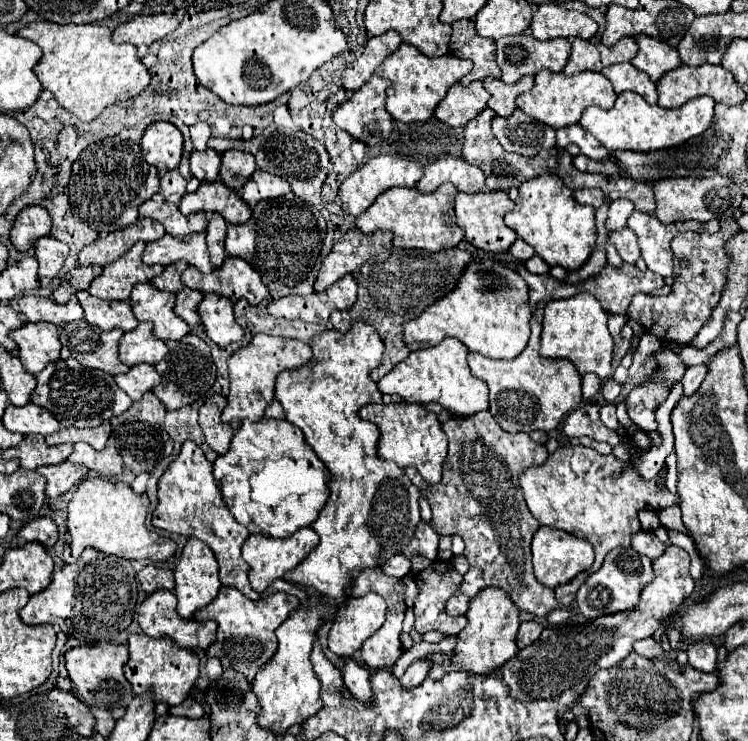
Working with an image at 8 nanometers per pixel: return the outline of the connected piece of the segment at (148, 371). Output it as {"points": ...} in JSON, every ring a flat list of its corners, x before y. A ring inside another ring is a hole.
{"points":[[138,364,130,368,130,372,116,376,116,384,120,386,120,390,124,390,132,400,140,400,142,394,158,386,160,380,160,374,150,364]]}

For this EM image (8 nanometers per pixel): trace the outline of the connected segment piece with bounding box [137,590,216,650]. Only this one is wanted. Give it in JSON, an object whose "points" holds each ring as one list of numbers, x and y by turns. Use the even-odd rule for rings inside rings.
{"points":[[158,590,152,596,148,596,137,610,137,619,142,628,142,632,150,638,162,638,168,636,170,640,174,640,180,648,190,648,190,650,206,650,214,638,216,638,216,624,214,620,204,620,204,622,194,622,194,620,184,620,178,612,176,612,176,598,172,592,166,590]]}

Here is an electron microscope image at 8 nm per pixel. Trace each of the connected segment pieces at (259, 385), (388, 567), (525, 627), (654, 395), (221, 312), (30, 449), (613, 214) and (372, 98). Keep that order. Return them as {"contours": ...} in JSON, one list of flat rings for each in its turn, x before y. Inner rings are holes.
{"contours":[[[256,334,248,346,238,348,228,360,230,394,228,394,228,406,222,412,222,420,230,422,234,418,240,418,240,420,248,418,252,422,258,422,264,416,266,406,274,400,276,376,284,370,300,368,310,360,312,360,312,350,306,342,276,338,268,334]],[[396,554,392,556,388,562,382,564,382,570,388,574,388,576,394,576,394,578,404,578,408,572,410,572,410,560,402,554]],[[536,620,522,622,520,624,520,630,518,630,518,636,516,636,516,644,520,648,528,646,528,644,532,644,540,636,540,632,542,632,542,624,540,622,536,622]],[[642,384,634,388,624,400,630,420,644,432,656,432,654,412,666,400,668,392,664,384]],[[206,294,198,310,202,316,202,324,206,328,206,334,216,346,226,348,228,344,242,340,244,330,234,320,232,302,226,296]],[[30,434,24,436,24,440,10,450,4,450,4,460,18,458,20,466,26,470,36,470,38,466,46,464,60,464,70,456,72,444,62,444,62,446,48,446,44,442,44,436,40,434]],[[616,200,610,204,608,210,608,220,606,220,606,228,608,230,622,230,626,228,626,220,632,214,634,204,630,200]],[[372,76,360,90,338,106,332,120,346,130,352,138,374,146,384,140,392,130,392,116,384,108,388,82,380,76]]]}

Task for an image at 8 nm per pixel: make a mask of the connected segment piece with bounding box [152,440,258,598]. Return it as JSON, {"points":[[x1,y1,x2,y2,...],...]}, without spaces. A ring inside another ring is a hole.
{"points":[[186,440,176,460,162,474,158,484,158,508,152,514,152,526,182,534,186,538,194,536,208,544,220,564,222,586,232,586,246,598,258,598,258,592,254,592,248,582,248,564,240,556,240,548,250,532,230,516,230,510,226,508,218,484,212,476,212,464,206,460,198,444]]}

